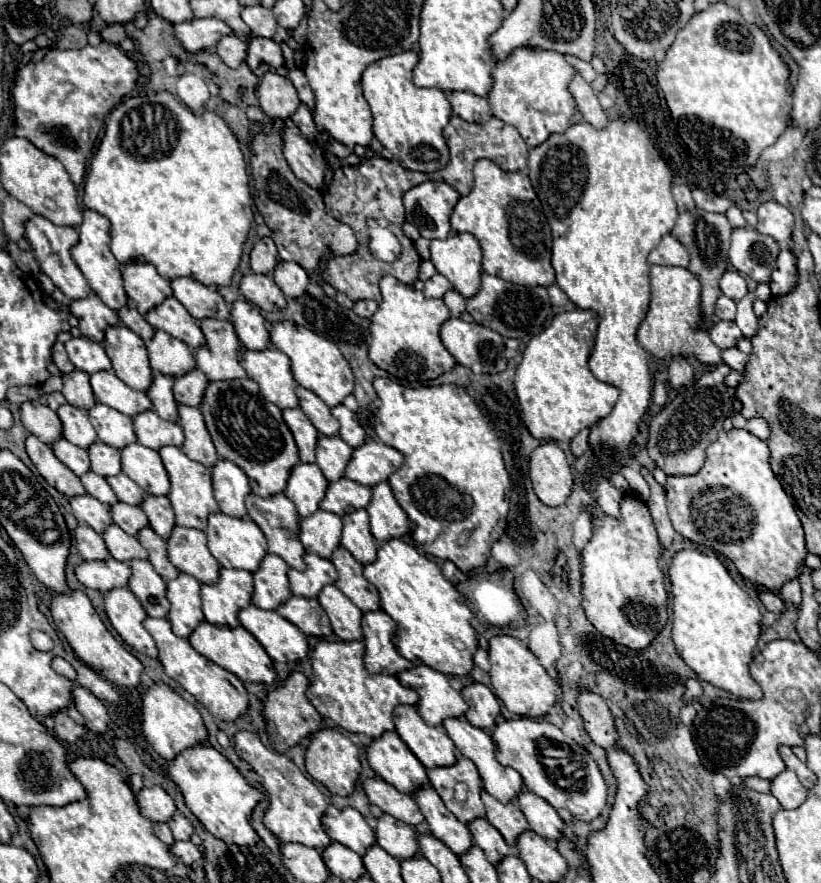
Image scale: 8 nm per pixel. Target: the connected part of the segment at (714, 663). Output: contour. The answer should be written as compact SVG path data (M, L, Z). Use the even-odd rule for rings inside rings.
M699 550L677 552L671 562L669 576L673 590L673 642L677 652L681 652L681 658L697 672L701 680L739 698L759 700L763 696L761 686L749 674L749 664L753 662L753 652L761 634L761 612L757 602L753 602L749 594L737 586L717 556L707 556Z

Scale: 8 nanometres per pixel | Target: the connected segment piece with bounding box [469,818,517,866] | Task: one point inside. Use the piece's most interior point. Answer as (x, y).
(486, 837)

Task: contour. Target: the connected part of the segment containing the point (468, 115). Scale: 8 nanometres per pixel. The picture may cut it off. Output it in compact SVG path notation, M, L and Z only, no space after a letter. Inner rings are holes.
M447 92L445 96L453 106L453 114L457 114L467 122L483 124L491 118L491 108L487 98L475 96L471 92Z

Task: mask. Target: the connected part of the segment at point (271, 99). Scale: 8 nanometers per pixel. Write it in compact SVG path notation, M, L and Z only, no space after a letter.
M267 72L261 78L257 98L261 110L269 118L291 118L301 104L291 80L277 72Z

